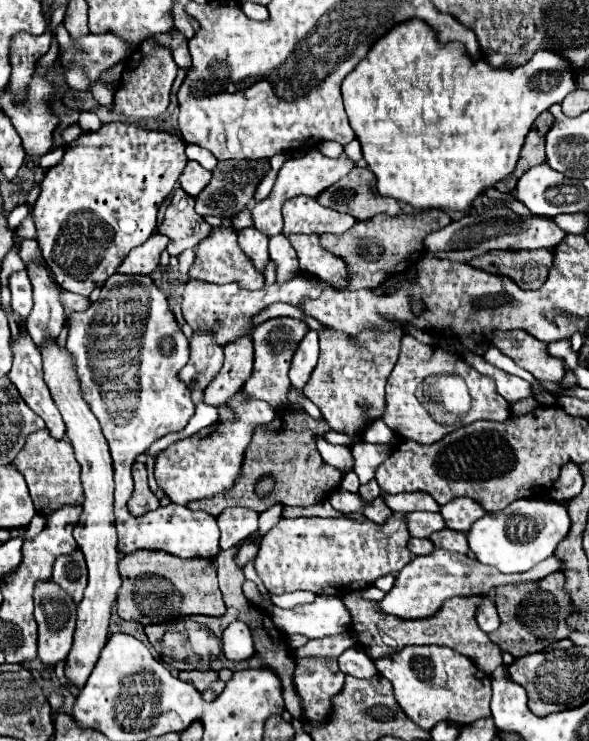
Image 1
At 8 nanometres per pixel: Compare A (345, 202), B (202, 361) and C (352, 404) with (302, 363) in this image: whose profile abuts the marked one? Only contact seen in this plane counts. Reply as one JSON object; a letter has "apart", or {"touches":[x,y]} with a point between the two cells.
{"A":"apart","B":"apart","C":{"touches":[316,362]}}

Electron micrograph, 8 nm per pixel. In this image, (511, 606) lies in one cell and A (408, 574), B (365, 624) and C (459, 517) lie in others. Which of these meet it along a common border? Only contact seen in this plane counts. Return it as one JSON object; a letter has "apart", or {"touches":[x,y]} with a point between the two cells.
{"A":{"touches":[507,584]},"B":{"touches":[494,643]},"C":"apart"}

